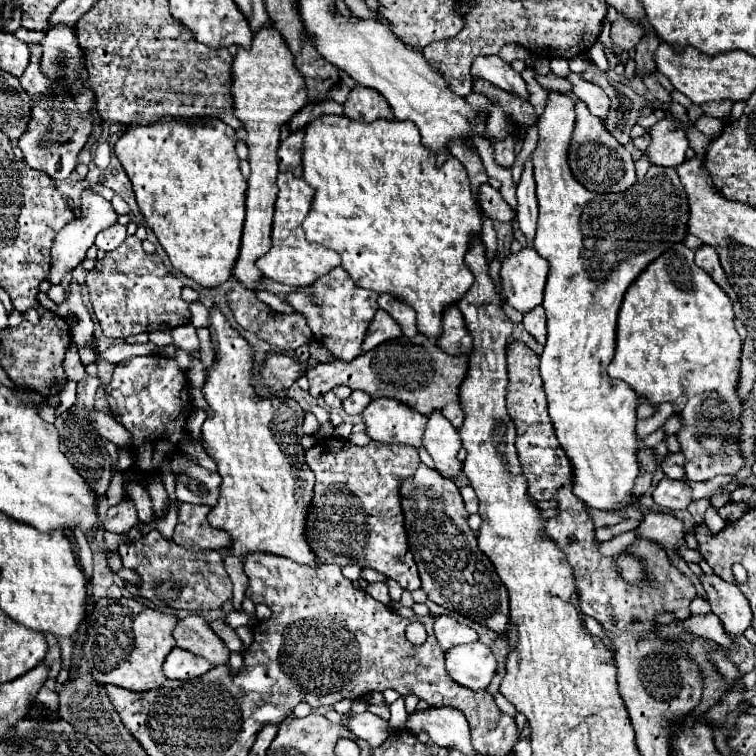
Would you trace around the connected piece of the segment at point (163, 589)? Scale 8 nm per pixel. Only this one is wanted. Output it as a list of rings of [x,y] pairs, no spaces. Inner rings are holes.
[[[158,529],[148,531],[134,545],[120,545],[118,551],[124,567],[136,569],[142,577],[140,597],[152,601],[158,607],[168,605],[186,611],[206,611],[220,609],[226,601],[232,601],[232,581],[224,569],[220,551],[192,553],[190,549],[176,545],[172,539],[164,539]]]

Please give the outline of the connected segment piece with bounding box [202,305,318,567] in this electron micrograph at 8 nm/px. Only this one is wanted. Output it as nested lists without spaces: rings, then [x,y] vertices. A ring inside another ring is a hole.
[[[218,305],[210,307],[210,339],[214,349],[214,361],[204,369],[206,381],[202,387],[202,395],[208,403],[206,421],[202,427],[202,443],[206,453],[216,461],[218,473],[222,477],[218,505],[214,505],[208,513],[210,525],[224,529],[232,535],[230,553],[244,557],[248,553],[274,553],[282,557],[290,557],[302,565],[318,567],[314,553],[304,541],[304,517],[308,513],[308,505],[314,489],[314,473],[304,461],[304,447],[300,445],[302,419],[304,411],[298,401],[284,399],[266,399],[254,391],[252,371],[254,371],[254,347],[234,329],[228,319],[220,311]]]

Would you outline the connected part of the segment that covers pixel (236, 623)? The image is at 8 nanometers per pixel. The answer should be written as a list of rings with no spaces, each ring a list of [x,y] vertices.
[[[232,611],[228,617],[226,617],[226,623],[230,627],[240,627],[240,625],[248,625],[250,623],[250,617],[244,613],[244,611]]]

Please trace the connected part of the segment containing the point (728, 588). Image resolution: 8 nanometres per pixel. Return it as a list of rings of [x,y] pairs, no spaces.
[[[704,575],[702,587],[706,589],[712,613],[722,621],[724,629],[734,637],[744,635],[752,625],[752,609],[740,589],[734,583],[722,581],[718,575]]]

